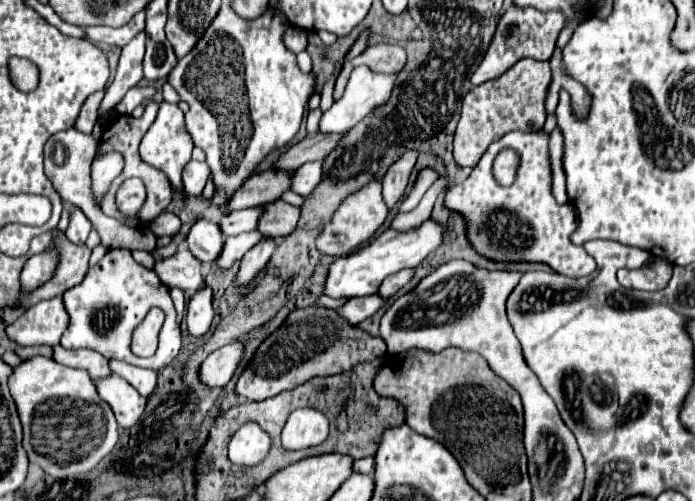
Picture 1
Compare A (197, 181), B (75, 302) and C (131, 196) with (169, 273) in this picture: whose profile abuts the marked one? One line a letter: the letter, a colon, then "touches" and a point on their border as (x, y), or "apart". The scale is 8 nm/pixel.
A: apart
B: touches (160, 279)
C: apart

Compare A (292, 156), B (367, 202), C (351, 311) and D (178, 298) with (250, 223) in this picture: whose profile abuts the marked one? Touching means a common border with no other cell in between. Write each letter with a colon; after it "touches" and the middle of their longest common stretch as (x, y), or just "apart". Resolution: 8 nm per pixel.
A: apart
B: apart
C: apart
D: apart

